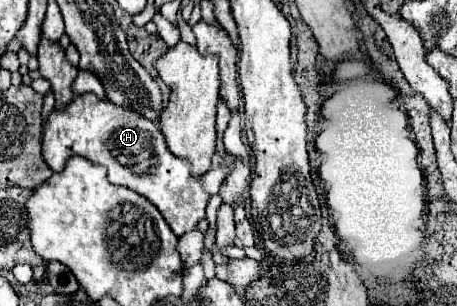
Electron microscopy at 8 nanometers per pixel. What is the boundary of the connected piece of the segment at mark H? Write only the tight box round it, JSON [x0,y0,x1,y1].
[43,94,209,236]

